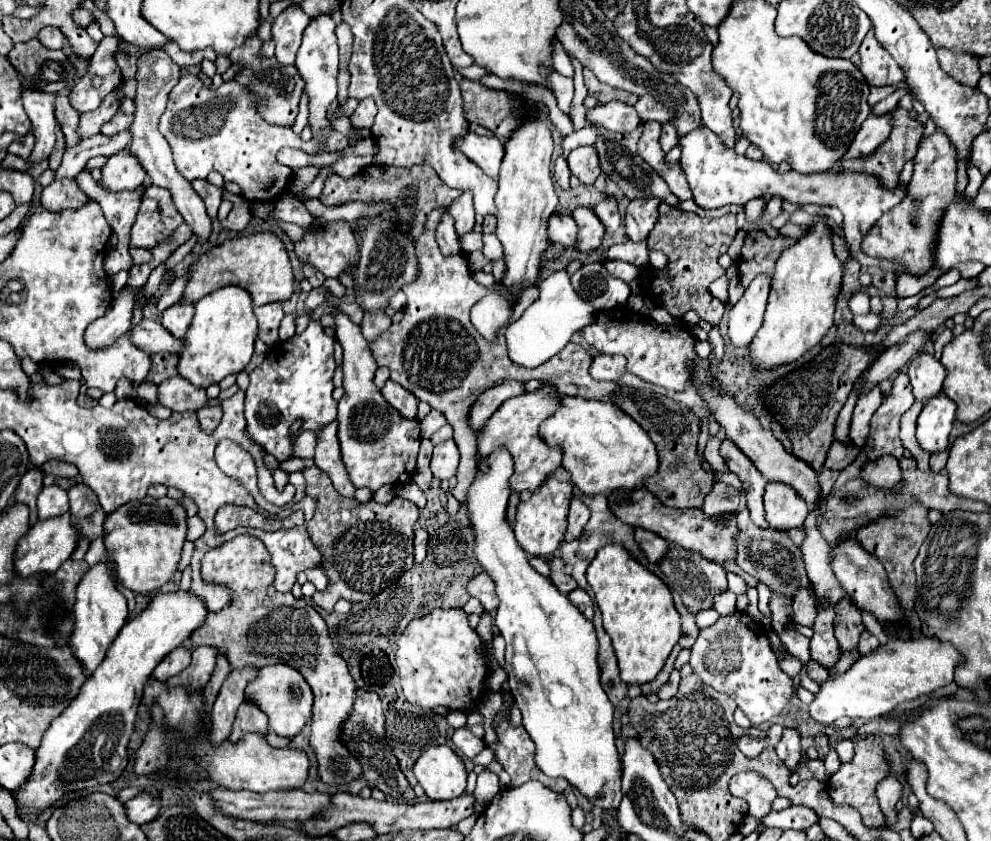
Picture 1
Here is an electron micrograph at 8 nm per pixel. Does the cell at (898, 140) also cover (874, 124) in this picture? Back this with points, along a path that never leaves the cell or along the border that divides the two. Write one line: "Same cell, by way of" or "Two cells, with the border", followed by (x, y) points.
Two cells, with the border (840, 161), (866, 157), (873, 153), (881, 143), (884, 143), (891, 134), (891, 114)

